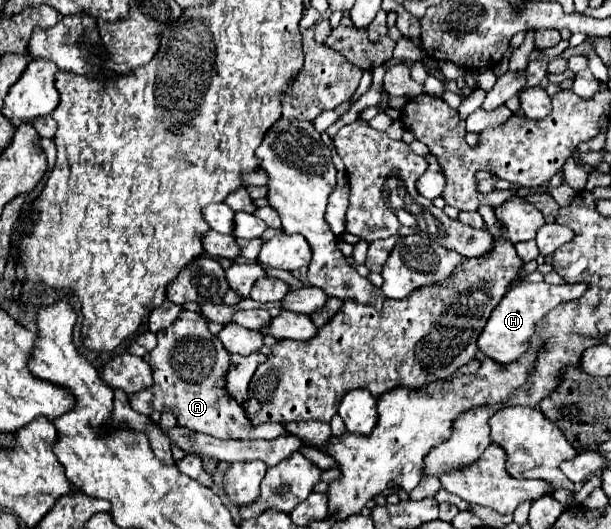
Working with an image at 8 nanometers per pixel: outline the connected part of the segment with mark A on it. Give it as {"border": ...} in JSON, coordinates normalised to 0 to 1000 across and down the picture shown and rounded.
{"border":[[[301,584],[295,599],[298,603],[288,603],[278,618],[272,618],[272,626],[255,629],[259,633],[259,656],[252,656],[252,664],[245,664],[245,671],[236,671],[239,686],[252,701],[252,732],[213,747],[216,769],[223,769],[226,777],[242,777],[229,775],[229,762],[244,762],[249,766],[250,777],[285,781],[291,792],[291,807],[324,815],[324,819],[337,819],[337,822],[347,822],[357,830],[448,830],[458,822],[473,822],[458,800],[432,800],[432,803],[416,807],[409,800],[409,792],[403,792],[399,773],[390,769],[383,754],[376,754],[376,747],[370,743],[370,735],[363,728],[363,720],[370,713],[373,686],[376,686],[376,667],[363,656],[360,641],[340,626],[337,607],[327,599],[327,592]]]}

